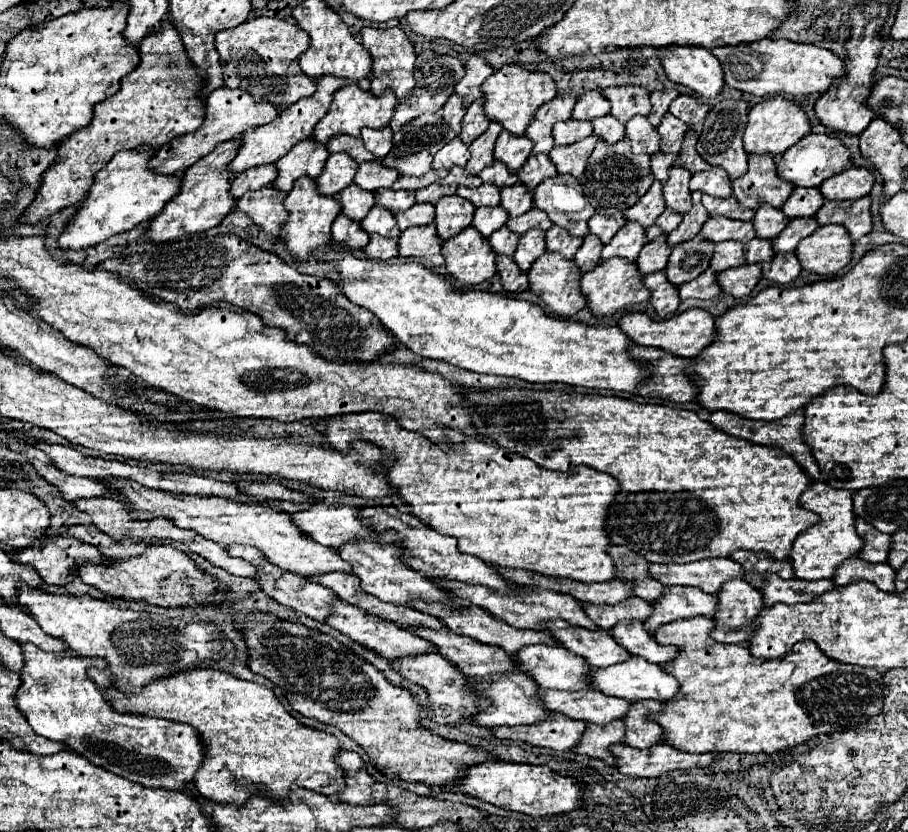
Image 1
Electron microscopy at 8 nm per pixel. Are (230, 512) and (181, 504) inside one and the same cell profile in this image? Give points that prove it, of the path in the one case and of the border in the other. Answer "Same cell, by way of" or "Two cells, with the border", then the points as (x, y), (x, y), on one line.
Same cell, by way of (206, 510)

